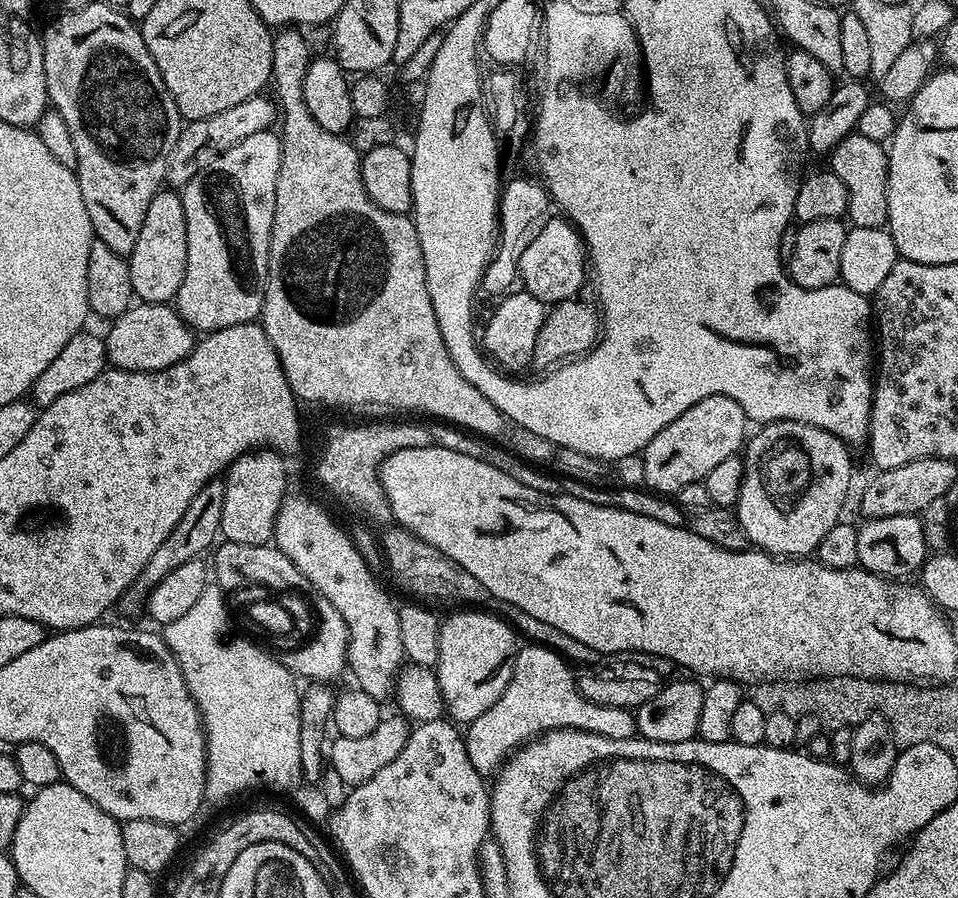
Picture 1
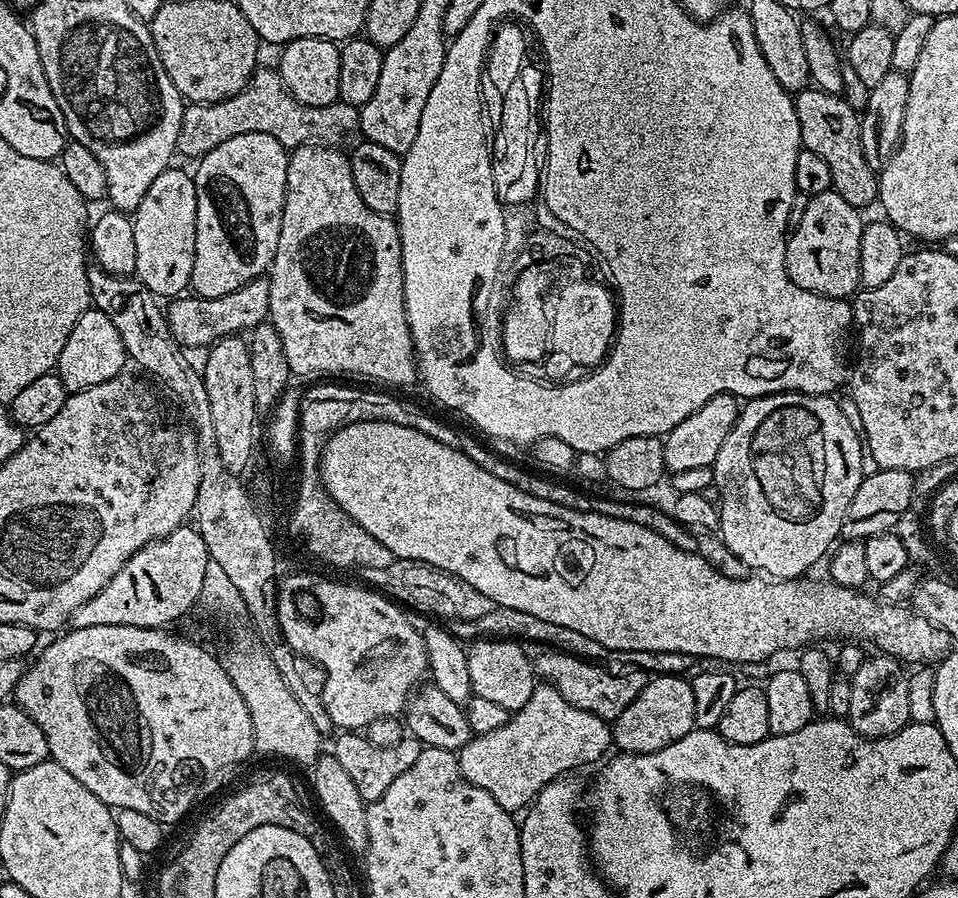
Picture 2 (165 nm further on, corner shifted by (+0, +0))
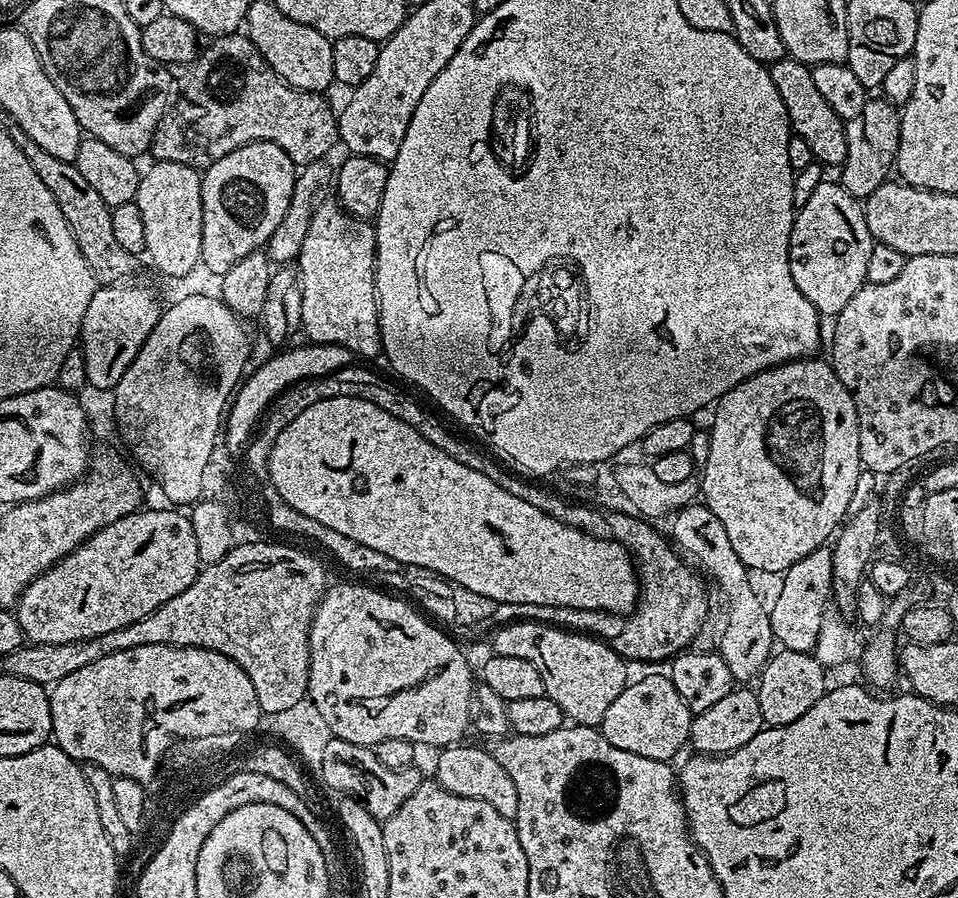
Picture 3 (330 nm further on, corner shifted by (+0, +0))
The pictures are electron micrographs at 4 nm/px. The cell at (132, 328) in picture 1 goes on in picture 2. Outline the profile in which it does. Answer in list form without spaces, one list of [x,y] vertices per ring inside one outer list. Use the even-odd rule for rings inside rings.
[[[264,276],[258,279],[252,279],[246,286],[239,287],[233,293],[224,294],[220,298],[206,298],[204,300],[201,296],[195,294],[184,294],[179,298],[173,299],[169,303],[172,305],[167,305],[168,328],[172,331],[172,336],[176,340],[176,343],[185,349],[201,348],[201,350],[204,350],[215,344],[222,337],[250,332],[257,325],[263,323],[269,317],[269,298],[269,282],[267,277]]]

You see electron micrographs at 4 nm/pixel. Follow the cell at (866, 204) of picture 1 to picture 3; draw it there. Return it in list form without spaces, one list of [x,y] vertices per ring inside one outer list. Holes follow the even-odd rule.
[[[785,58],[770,65],[770,71],[774,78],[774,86],[778,86],[778,94],[782,94],[788,121],[792,123],[792,131],[802,138],[802,142],[806,142],[806,146],[810,146],[813,161],[824,166],[843,165],[846,158],[846,124],[838,114],[834,114],[830,102],[822,98],[814,82],[811,67],[797,60]]]

